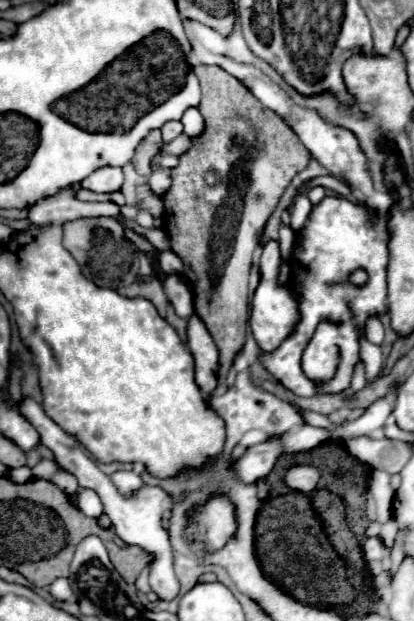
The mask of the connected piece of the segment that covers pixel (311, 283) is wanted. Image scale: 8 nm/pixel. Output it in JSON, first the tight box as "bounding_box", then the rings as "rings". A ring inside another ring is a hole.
{"bounding_box":[262,197,388,397],"rings":[[[324,197],[324,201],[318,207],[312,207],[306,225],[300,231],[300,241],[292,251],[292,271],[300,273],[300,275],[292,275],[292,281],[294,281],[292,291],[294,291],[294,297],[298,299],[300,321],[294,333],[274,353],[262,353],[262,365],[294,395],[312,397],[312,395],[322,395],[322,393],[340,393],[350,387],[352,369],[356,361],[360,359],[356,327],[362,331],[366,317],[386,311],[386,303],[388,303],[386,301],[388,235],[386,235],[384,221],[378,219],[376,225],[378,227],[372,229],[372,221],[370,221],[366,207],[354,205],[344,197]],[[358,269],[364,269],[368,273],[368,281],[362,287],[350,281],[350,275]],[[322,319],[342,323],[340,335],[338,335],[342,361],[338,365],[336,377],[330,383],[316,387],[312,385],[312,381],[304,377],[304,373],[300,373],[300,357],[316,325]]]}

